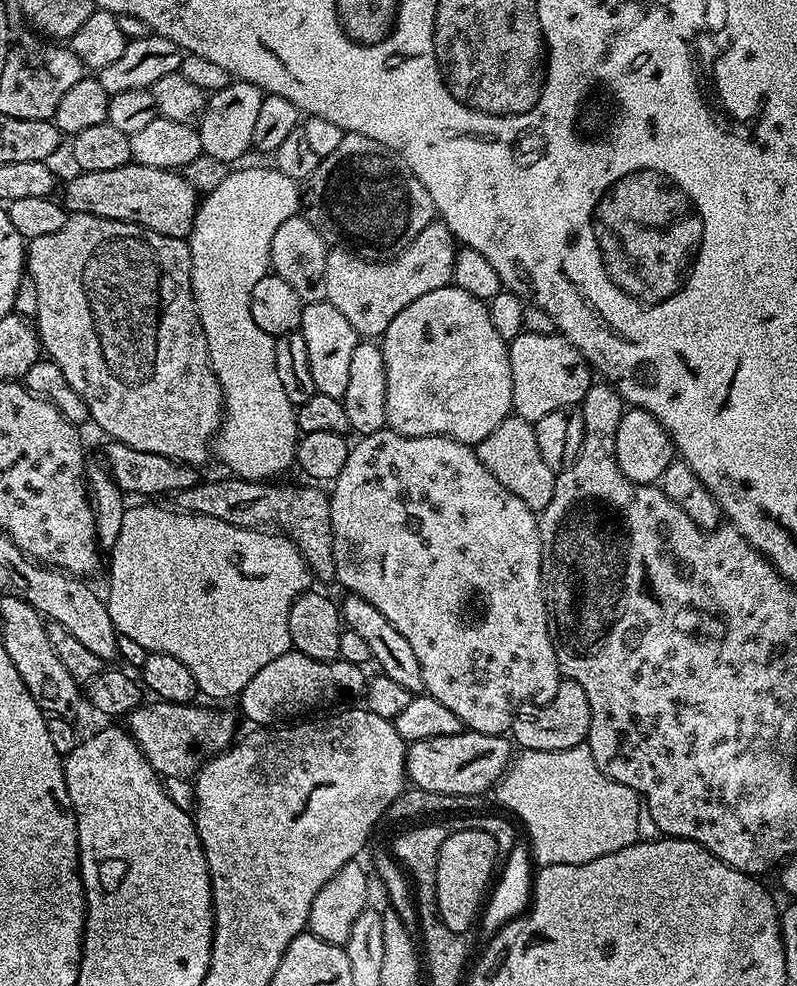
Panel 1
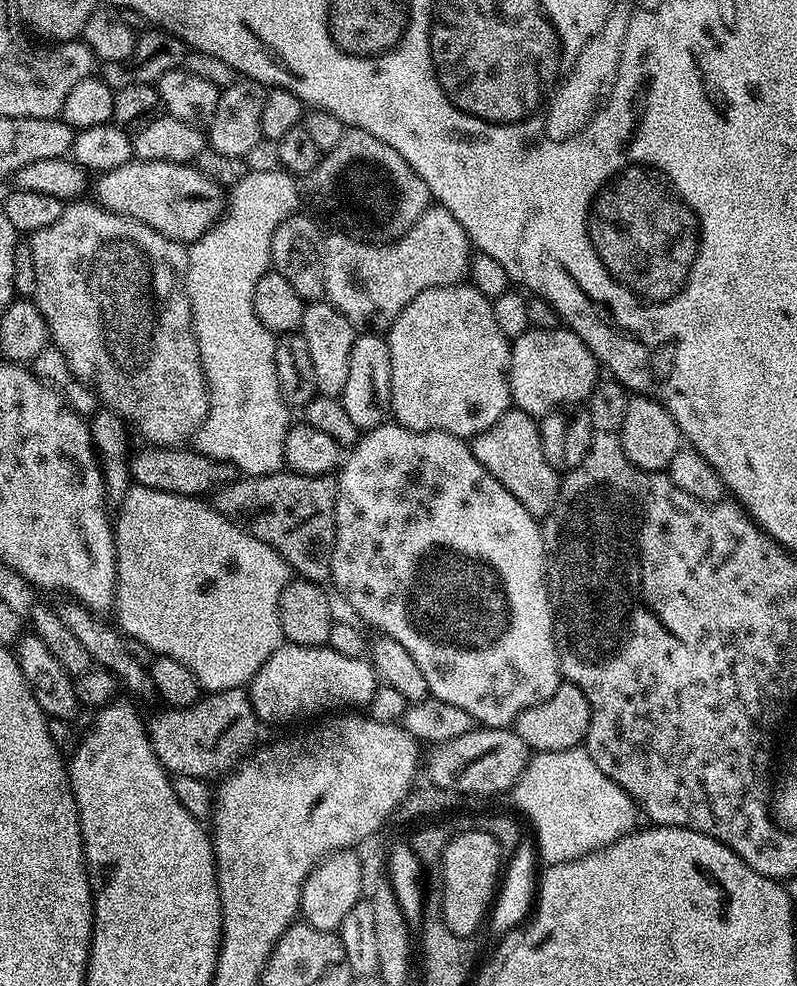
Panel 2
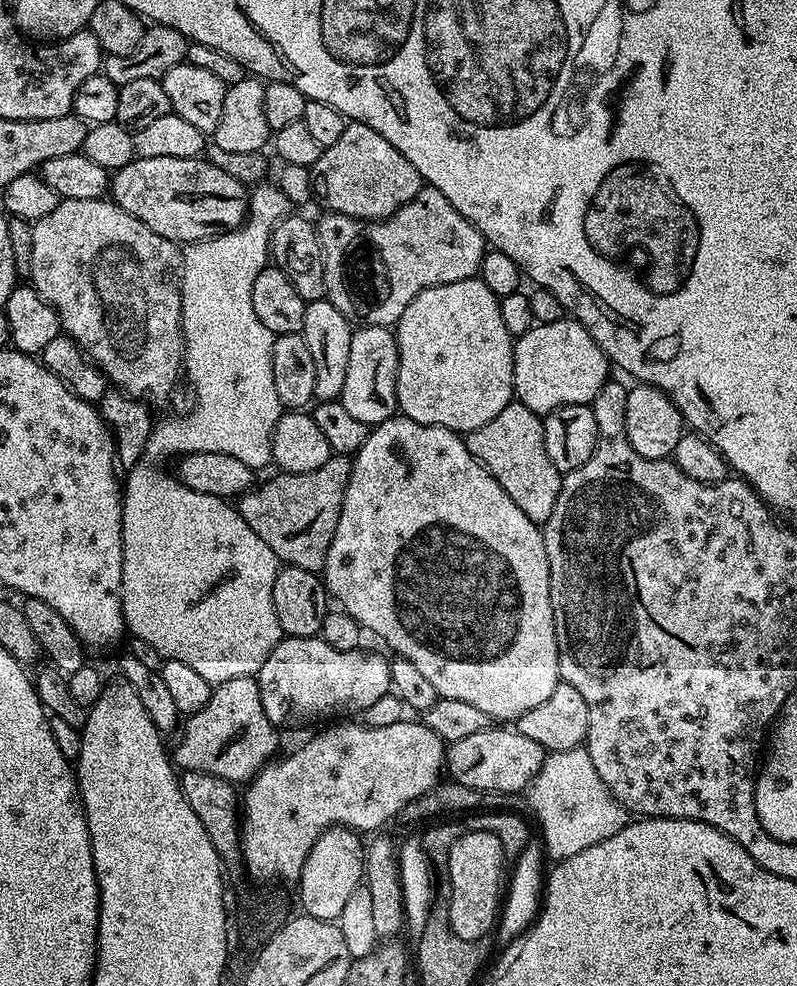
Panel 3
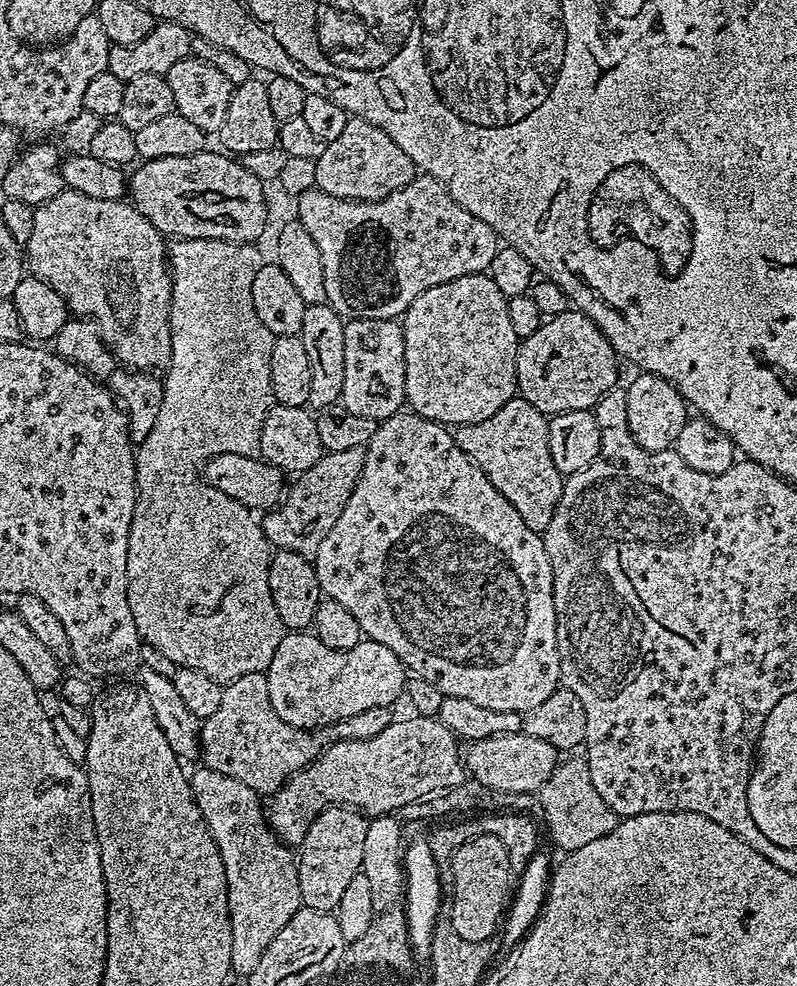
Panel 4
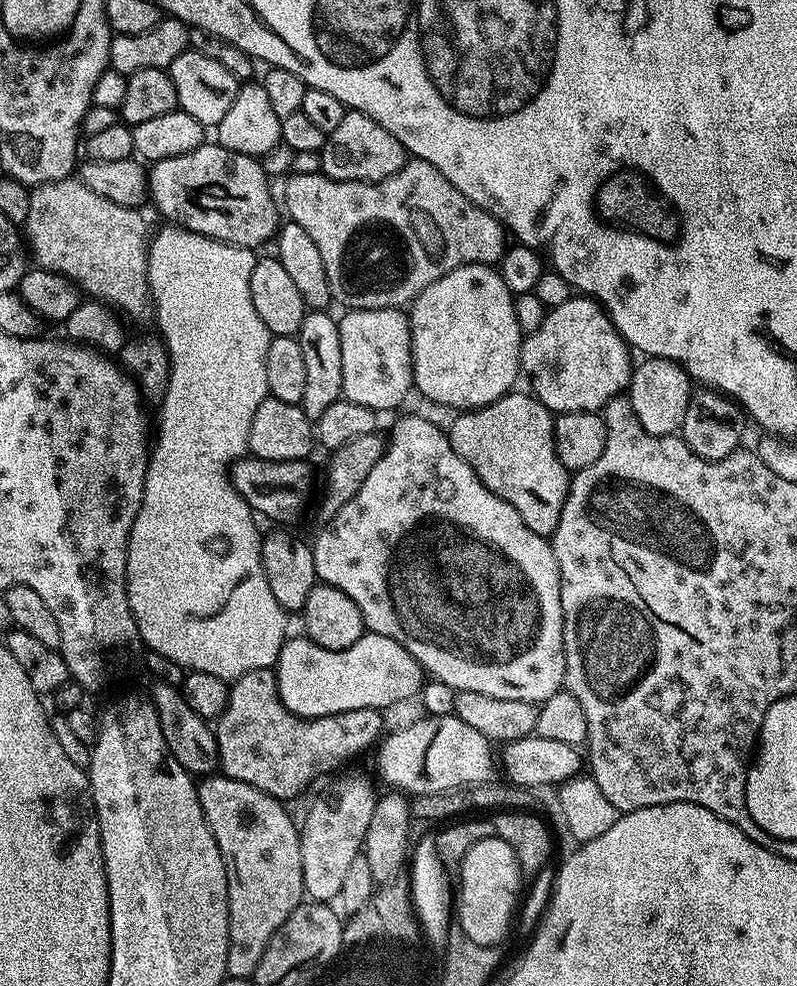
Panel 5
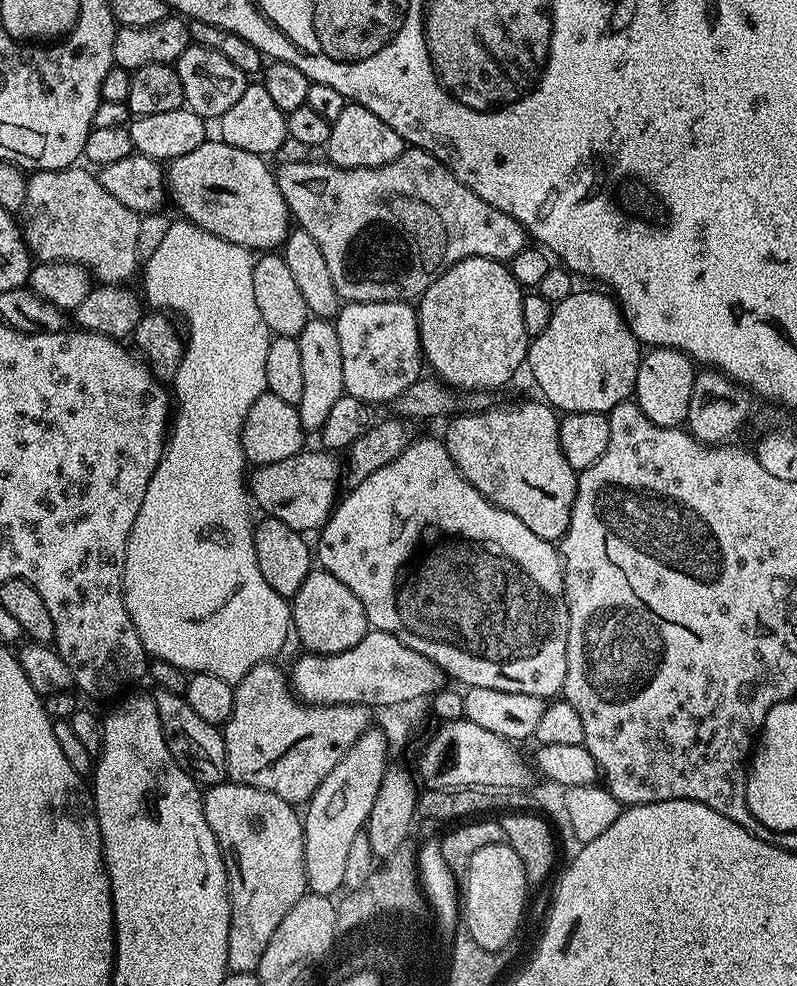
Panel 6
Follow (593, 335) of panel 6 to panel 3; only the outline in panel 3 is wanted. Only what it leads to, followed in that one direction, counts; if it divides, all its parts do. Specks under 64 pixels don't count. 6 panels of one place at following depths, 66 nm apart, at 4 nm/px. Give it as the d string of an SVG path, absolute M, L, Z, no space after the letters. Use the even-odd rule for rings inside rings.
M571 318L536 324L515 341L512 353L512 390L515 399L541 414L571 404L591 404L598 390L602 390L604 383L610 379L607 354L598 346L598 342L594 342L586 326Z

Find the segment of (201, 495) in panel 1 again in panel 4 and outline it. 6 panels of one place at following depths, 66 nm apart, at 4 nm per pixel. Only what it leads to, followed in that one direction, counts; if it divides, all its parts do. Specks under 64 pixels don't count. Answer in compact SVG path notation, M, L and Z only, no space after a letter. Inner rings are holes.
M364 448L325 452L322 459L310 466L310 470L299 473L293 484L291 481L280 503L263 513L262 527L269 545L276 550L290 550L294 554L315 557L318 546L322 546L326 534L330 534L334 522L338 522L346 502L350 502L354 486L358 486L364 454Z

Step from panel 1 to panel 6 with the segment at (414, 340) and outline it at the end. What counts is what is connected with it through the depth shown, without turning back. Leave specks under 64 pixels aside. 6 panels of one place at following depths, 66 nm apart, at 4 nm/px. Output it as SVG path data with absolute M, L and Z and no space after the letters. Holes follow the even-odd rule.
M475 256L474 258L466 258L454 266L450 266L424 291L424 295L419 297L418 300L416 317L420 323L420 351L422 353L423 363L427 365L427 367L429 364L429 366L437 372L435 375L439 377L449 389L457 390L456 388L461 388L464 394L488 394L491 393L491 388L500 388L503 384L510 383L512 375L514 375L519 368L522 368L522 365L528 359L530 337L526 326L522 322L522 302L524 301L524 297L525 293L522 291L520 283L512 276L511 267L509 267L507 263Z

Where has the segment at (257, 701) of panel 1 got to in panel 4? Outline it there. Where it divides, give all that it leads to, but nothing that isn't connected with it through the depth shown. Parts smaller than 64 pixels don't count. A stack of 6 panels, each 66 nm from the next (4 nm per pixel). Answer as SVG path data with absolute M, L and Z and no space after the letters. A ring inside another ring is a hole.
M292 630L284 635L282 642L278 642L278 650L274 650L274 658L270 658L266 675L270 686L270 706L274 706L274 714L278 714L282 722L290 722L290 726L309 730L327 729L340 720L362 714L362 710L395 705L395 700L399 696L401 699L406 692L406 669L394 650L367 638L362 638L346 650L334 650L308 630Z

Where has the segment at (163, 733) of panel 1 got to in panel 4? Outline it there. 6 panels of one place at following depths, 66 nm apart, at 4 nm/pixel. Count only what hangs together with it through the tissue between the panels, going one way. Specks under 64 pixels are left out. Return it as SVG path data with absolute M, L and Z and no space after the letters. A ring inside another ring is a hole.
M265 673L242 674L242 678L227 681L223 689L218 710L200 725L203 767L227 774L250 786L250 790L260 793L261 797L268 798L324 751L326 740L320 737L323 735L290 726L290 722L282 722L282 718L274 714Z

